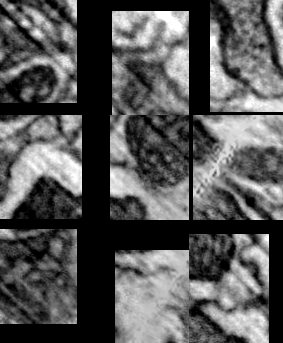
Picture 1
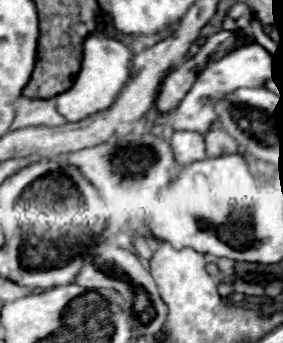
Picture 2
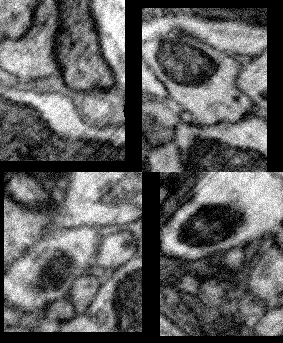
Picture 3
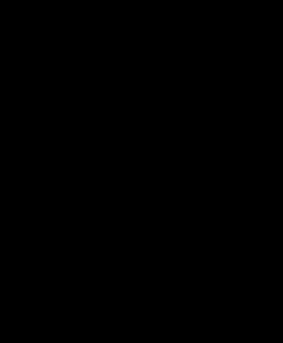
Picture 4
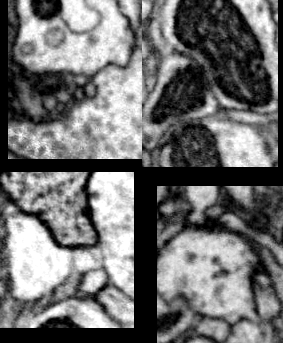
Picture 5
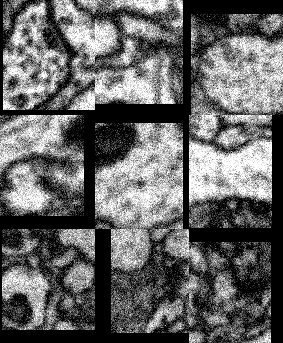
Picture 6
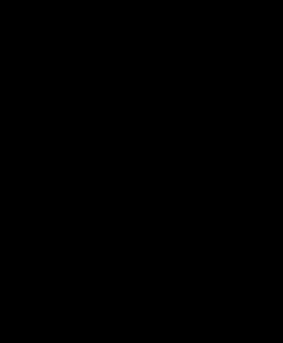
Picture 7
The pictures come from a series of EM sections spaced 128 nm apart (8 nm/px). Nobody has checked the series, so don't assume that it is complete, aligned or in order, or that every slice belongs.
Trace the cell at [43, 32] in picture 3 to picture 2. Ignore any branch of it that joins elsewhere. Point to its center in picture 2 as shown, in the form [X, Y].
[105, 66]

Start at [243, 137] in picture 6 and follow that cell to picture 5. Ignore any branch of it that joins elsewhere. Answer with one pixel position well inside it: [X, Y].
[218, 331]

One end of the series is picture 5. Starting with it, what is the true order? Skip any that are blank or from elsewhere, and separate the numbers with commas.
5, 2, 1, 3, 6

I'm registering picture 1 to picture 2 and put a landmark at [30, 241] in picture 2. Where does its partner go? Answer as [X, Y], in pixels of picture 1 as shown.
[232, 257]

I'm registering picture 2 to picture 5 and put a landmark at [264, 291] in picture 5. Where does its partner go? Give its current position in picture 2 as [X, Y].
[165, 108]

